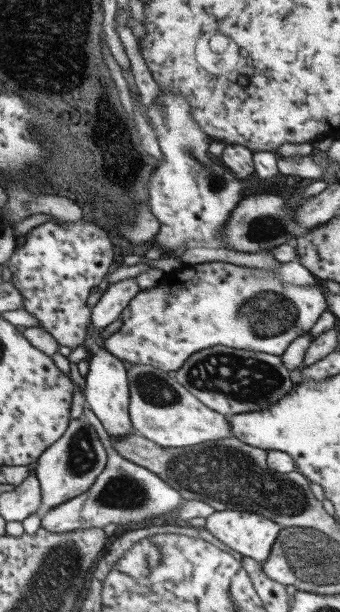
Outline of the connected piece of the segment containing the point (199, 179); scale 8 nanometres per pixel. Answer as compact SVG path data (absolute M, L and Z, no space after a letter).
M160 90L157 100L147 106L147 115L156 127L163 160L149 178L149 202L153 214L161 222L156 245L162 250L198 244L207 248L225 247L223 225L231 217L231 210L241 201L243 186L249 180L238 180L223 166L219 157L209 153L211 138L195 123L191 104L185 96Z

